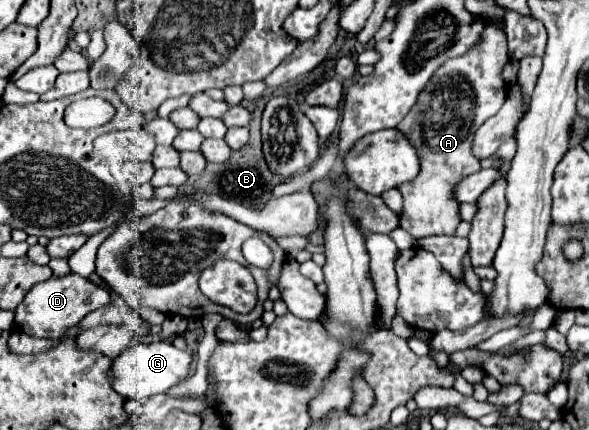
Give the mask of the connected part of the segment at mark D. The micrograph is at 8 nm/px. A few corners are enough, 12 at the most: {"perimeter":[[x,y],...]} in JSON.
{"perimeter":[[74,272],[38,282],[16,308],[34,338],[62,338],[110,294]]}

